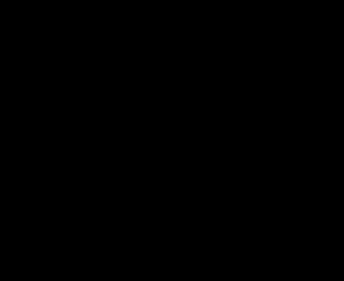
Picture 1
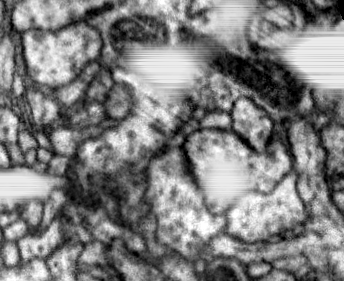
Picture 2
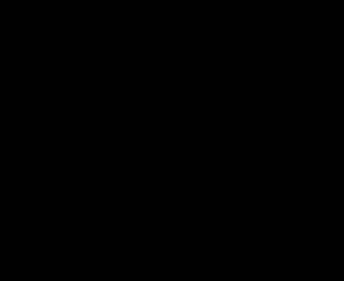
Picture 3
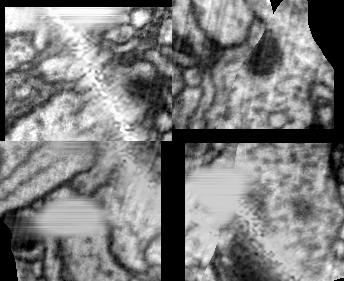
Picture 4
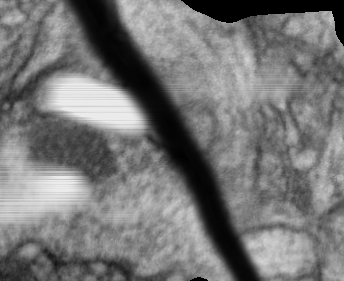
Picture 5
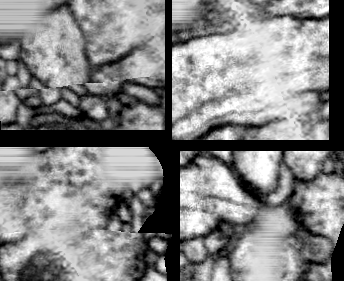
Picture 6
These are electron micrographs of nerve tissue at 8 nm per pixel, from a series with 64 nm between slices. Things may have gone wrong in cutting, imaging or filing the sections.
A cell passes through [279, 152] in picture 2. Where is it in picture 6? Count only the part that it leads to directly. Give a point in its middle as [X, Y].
[121, 8]

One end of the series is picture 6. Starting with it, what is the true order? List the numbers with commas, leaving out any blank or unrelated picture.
6, 5, 4, 2

